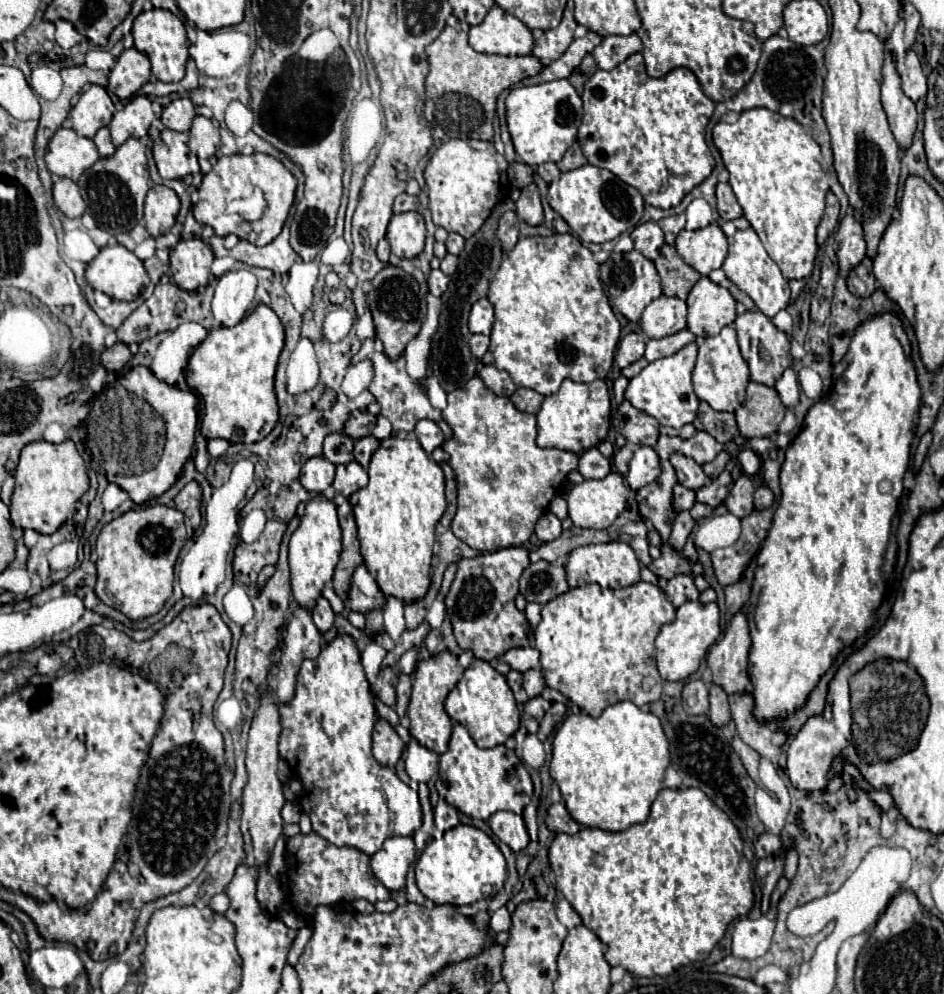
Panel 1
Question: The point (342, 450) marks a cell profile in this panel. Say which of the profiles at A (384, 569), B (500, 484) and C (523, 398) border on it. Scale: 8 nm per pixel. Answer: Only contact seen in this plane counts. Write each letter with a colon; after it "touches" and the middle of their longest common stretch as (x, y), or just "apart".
A: apart
B: apart
C: apart

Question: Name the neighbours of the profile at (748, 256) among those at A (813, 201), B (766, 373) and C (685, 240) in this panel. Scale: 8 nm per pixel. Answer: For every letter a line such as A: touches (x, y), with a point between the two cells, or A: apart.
A: touches (767, 253)
B: touches (764, 314)
C: touches (727, 253)

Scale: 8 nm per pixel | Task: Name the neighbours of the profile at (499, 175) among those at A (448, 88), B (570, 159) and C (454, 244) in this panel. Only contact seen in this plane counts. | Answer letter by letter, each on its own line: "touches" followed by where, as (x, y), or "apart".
A: touches (470, 138)
B: apart
C: touches (458, 233)

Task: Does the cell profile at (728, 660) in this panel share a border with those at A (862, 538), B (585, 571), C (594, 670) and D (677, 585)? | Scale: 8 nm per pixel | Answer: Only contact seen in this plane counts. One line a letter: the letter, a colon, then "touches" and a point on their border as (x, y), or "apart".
A: touches (748, 668)
B: apart
C: apart
D: apart

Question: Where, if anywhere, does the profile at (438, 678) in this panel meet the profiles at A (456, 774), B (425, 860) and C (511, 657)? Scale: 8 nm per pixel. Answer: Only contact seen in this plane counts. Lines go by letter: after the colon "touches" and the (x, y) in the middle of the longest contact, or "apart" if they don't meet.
A: touches (448, 741)
B: apart
C: apart

